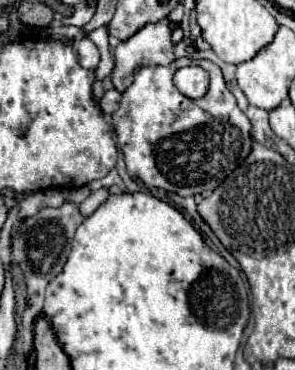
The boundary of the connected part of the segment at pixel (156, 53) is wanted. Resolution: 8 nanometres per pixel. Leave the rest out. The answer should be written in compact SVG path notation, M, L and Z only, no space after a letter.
M163 19L155 25L145 25L139 33L135 33L135 37L119 43L115 49L115 69L111 73L111 81L115 89L123 93L131 85L137 69L149 65L169 65L173 61L171 25L169 19Z

